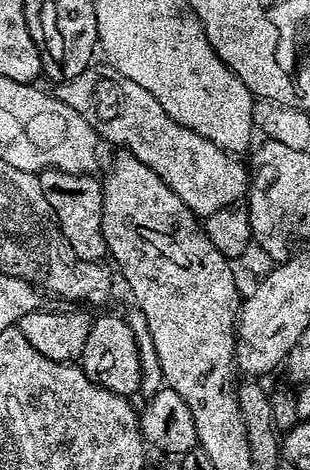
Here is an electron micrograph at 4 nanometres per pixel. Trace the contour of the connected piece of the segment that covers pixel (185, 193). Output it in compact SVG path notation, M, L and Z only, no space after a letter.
M88 72L75 75L75 79L60 82L56 86L55 95L60 101L67 103L67 107L75 107L75 111L84 113L108 144L110 141L113 145L121 145L117 147L130 153L141 163L147 163L147 167L151 167L151 171L155 171L155 175L159 175L159 179L163 179L163 183L167 183L167 187L171 187L175 195L179 195L179 199L183 199L183 203L187 203L189 210L196 213L198 218L204 219L215 211L236 206L240 202L237 200L246 196L250 185L250 170L245 161L241 162L240 156L221 149L203 135L181 126L159 105L158 99L146 88L139 87L138 83L133 83L121 73L114 72L110 76L103 78L98 85L92 85Z

